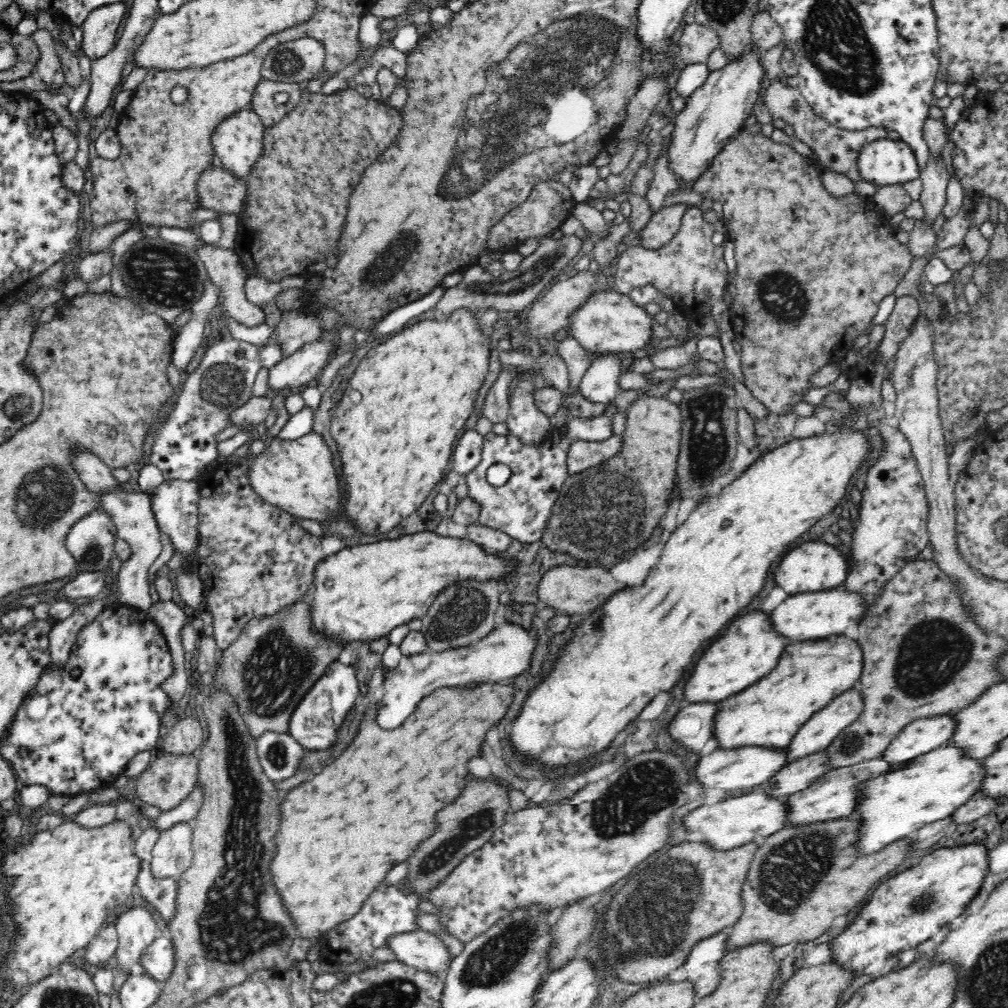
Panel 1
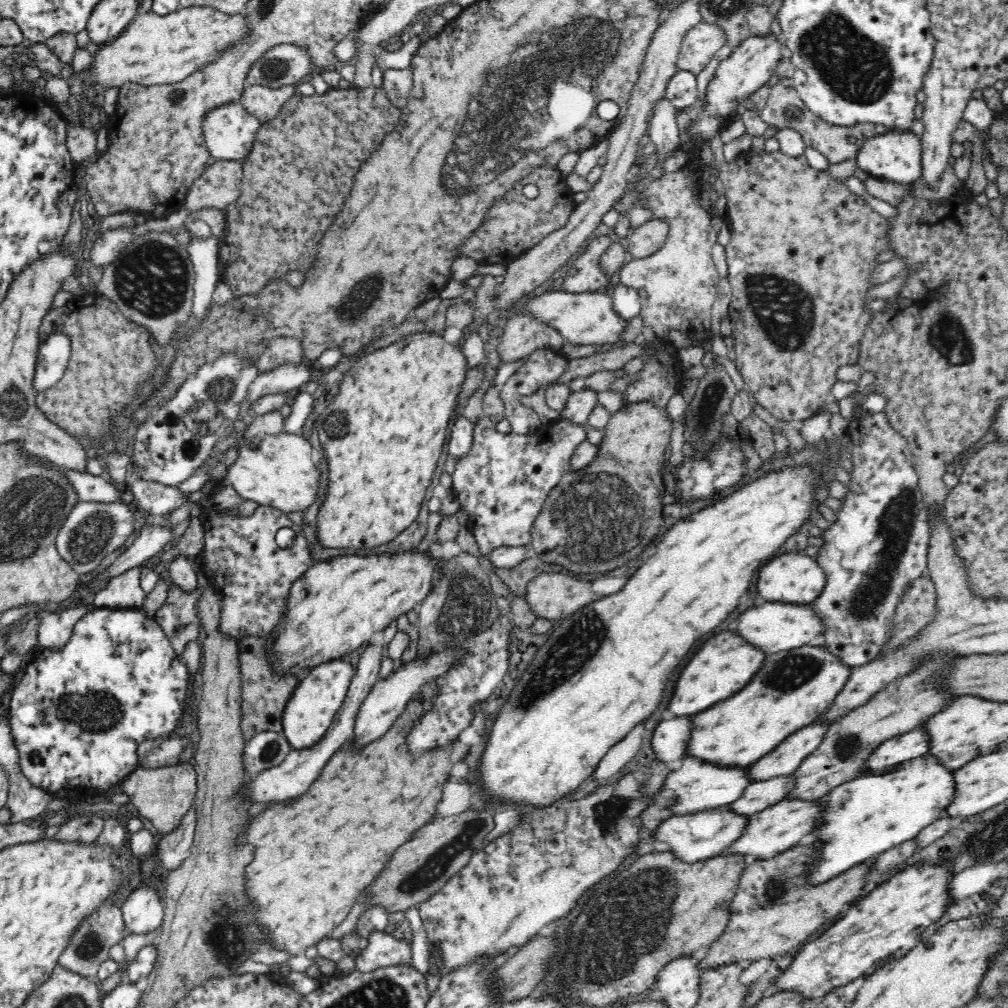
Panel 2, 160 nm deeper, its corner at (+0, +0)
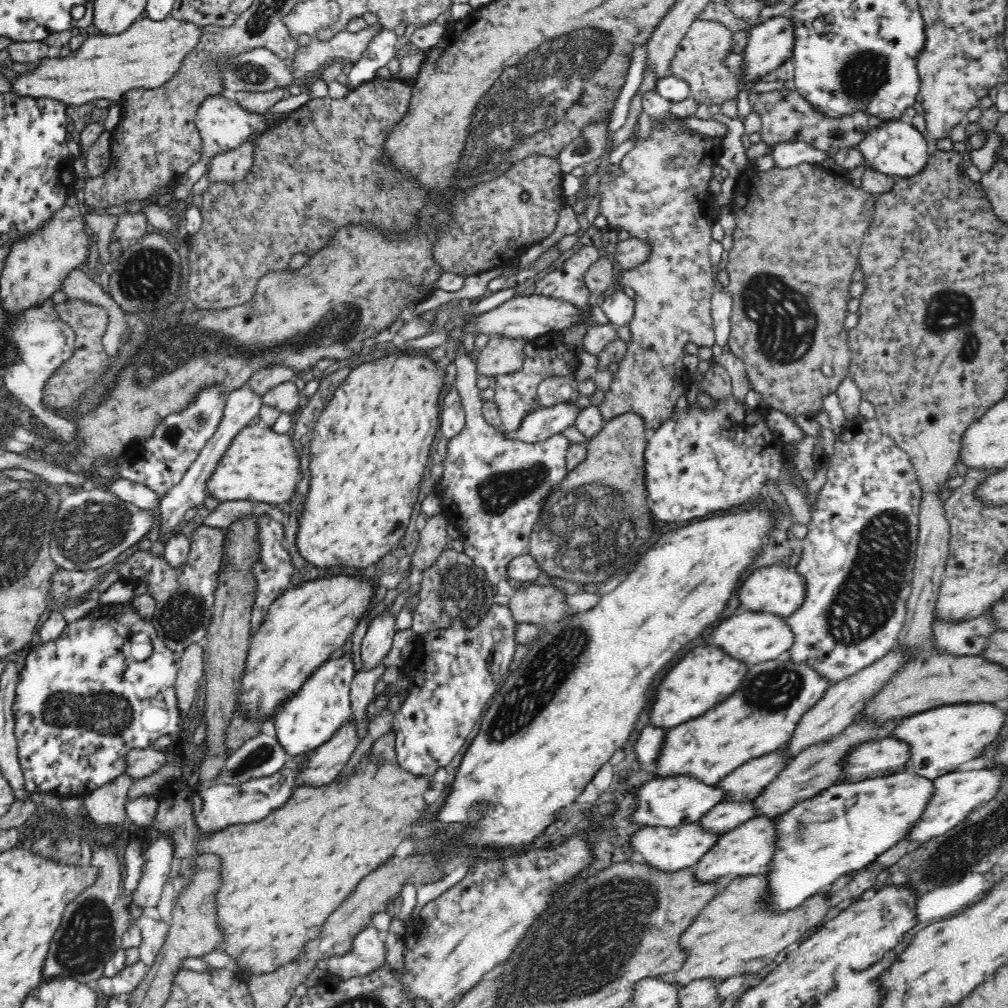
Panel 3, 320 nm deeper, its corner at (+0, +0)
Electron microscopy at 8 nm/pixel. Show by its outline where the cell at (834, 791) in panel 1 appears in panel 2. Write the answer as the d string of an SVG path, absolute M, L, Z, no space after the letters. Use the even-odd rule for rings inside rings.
M782 799L766 810L758 811L748 817L742 836L736 838L722 854L742 855L748 861L771 859L773 856L796 846L804 836L812 834L816 828L816 820L820 816L822 816L822 811L820 811L820 807L816 807L816 801Z

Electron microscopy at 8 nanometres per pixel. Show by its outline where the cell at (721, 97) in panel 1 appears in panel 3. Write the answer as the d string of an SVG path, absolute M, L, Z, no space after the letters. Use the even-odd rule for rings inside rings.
M785 14L765 19L749 29L748 44L742 54L745 78L763 78L778 66L788 64L795 43L794 23Z

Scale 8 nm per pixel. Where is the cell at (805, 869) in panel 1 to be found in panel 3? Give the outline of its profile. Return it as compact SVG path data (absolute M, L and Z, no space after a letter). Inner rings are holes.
M764 874L736 877L726 883L678 938L686 958L684 964L670 974L669 982L680 988L693 980L708 978L721 983L737 974L756 974L786 946L798 942L810 928L820 924L821 919L828 919L827 913L833 909L833 902L827 902L822 892L794 910L772 915L760 905L768 896L766 890L768 879Z

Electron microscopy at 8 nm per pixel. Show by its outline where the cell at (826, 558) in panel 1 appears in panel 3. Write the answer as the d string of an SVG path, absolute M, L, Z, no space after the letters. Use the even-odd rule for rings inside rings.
M783 564L751 570L748 572L742 588L738 588L738 602L744 610L754 613L774 613L774 615L785 618L796 612L800 608L800 604L804 602L804 579L798 575L798 571Z

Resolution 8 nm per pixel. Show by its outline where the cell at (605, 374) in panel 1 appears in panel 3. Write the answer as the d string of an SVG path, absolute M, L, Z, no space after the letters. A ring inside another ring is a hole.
M572 403L557 404L550 408L538 406L526 412L526 416L520 420L519 428L511 431L508 436L526 443L542 442L556 434L561 434L568 426L574 426L576 416L578 410Z

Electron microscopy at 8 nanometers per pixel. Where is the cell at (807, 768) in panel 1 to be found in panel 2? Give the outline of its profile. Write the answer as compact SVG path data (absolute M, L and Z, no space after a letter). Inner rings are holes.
M788 776L772 778L772 780L753 782L744 788L742 796L738 800L726 804L726 809L736 813L751 817L758 811L766 810L769 806L784 799L784 796L794 788L795 779Z

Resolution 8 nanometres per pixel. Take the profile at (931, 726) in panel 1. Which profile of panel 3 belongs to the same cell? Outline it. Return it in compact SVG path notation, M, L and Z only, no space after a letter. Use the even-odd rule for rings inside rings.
M882 736L852 746L841 762L842 784L854 784L874 777L906 771L910 749L894 737Z

